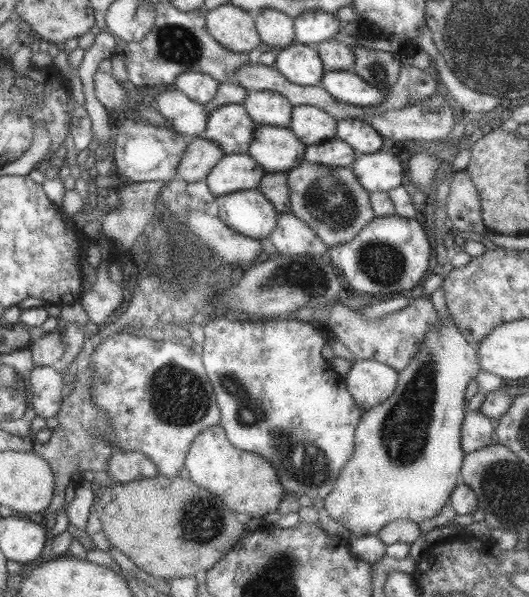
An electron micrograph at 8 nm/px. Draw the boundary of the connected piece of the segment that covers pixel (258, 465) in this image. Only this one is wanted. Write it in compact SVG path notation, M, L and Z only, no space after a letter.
M218 425L205 428L193 439L183 468L187 470L190 481L215 494L234 513L264 518L276 512L282 497L287 496L272 465L260 455L232 447L224 435L224 429Z

